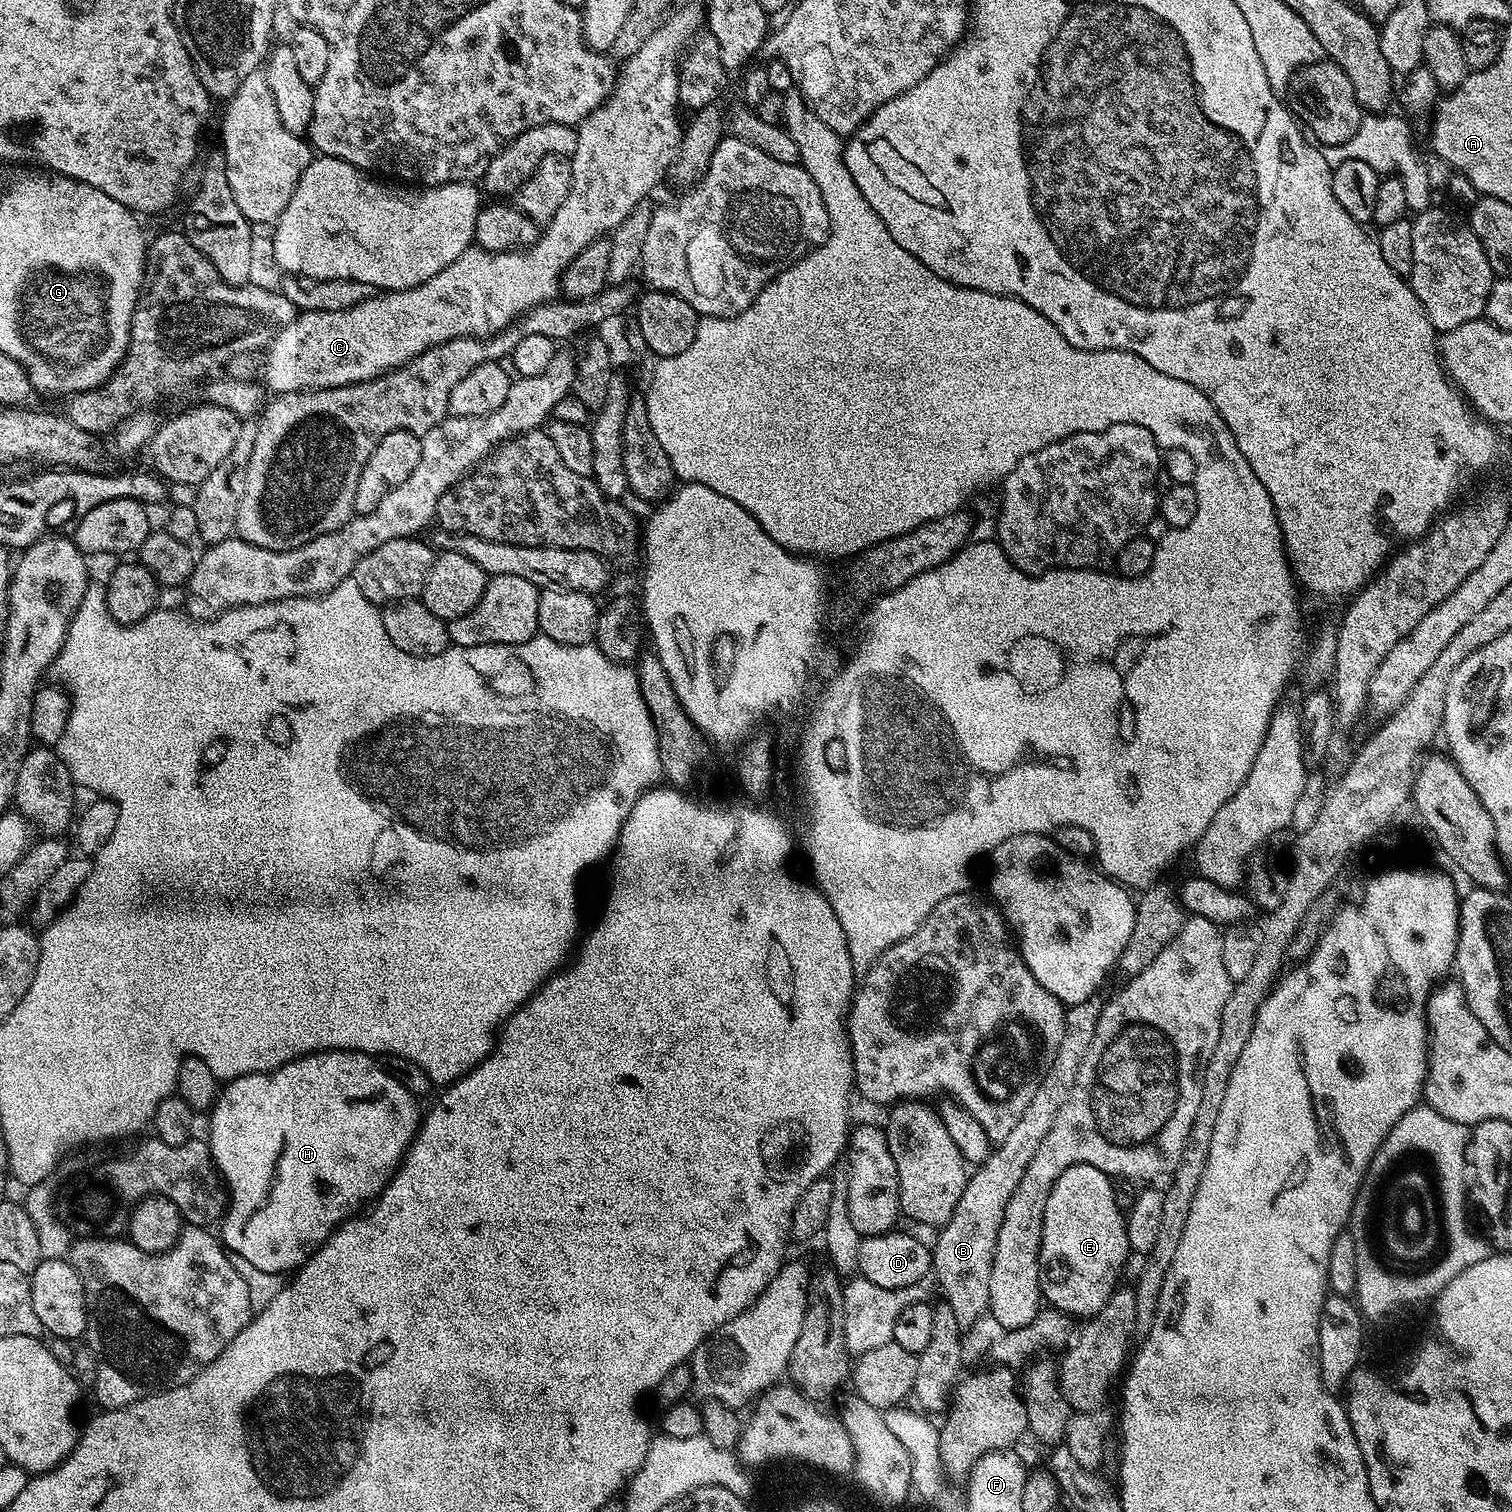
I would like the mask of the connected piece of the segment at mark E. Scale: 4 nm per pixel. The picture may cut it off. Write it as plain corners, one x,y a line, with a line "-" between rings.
1075,1164
1062,1170
1050,1190
1050,1198
1046,1198
1040,1247
1040,1290
1043,1299
1051,1307
1069,1318
1087,1318
1102,1310
1102,1306
1106,1306
1106,1302
1121,1283
1120,1271
1123,1270
1128,1256
1130,1257
1124,1225
1126,1216
1122,1208
1120,1212
1120,1204
1116,1201
1112,1184
1113,1177
1107,1176
1093,1164

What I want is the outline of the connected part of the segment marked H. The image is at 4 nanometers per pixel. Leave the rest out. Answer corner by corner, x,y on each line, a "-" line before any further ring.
311,1052
308,1056
291,1060
289,1064
277,1066
273,1072
246,1072
237,1080
227,1081
219,1089
216,1103
210,1109
212,1125
208,1128
208,1136
206,1135
206,1143
212,1149
216,1170
226,1185
228,1201
222,1223
219,1225
220,1232
218,1231
225,1249
232,1256
246,1258
250,1266
258,1266
258,1270
267,1272
288,1274
305,1264
344,1221
352,1219
363,1209
360,1207
367,1200
375,1201
396,1175
396,1169
404,1161
413,1138
420,1131
422,1108
420,1112
416,1104
419,1104
417,1097
413,1096
410,1090
406,1090
406,1086
402,1086
398,1078
390,1075
383,1063
378,1062
377,1057
366,1052

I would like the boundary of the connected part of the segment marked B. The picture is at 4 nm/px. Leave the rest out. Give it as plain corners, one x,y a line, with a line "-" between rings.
1094,995
1065,1011
1062,1042
1058,1042
1054,1062
1050,1062
1038,1090
1034,1090
1034,1098
1030,1098
1022,1118
1018,1118
1010,1134
1006,1134
1006,1138
999,1141
998,1146
993,1147
988,1157
969,1175
966,1190
962,1190
962,1198
958,1198
958,1206
954,1206
954,1214
939,1229
940,1237
936,1244
931,1245
931,1275
934,1280
936,1276
940,1283
943,1299
954,1310
954,1318
958,1318
958,1326
962,1330
974,1327
983,1316
989,1315
990,1274
998,1230
1006,1214
1006,1202
1010,1202
1010,1194
1018,1190
1018,1182
1022,1182
1026,1166
1030,1166
1046,1134
1050,1134
1050,1126
1054,1126
1058,1110
1066,1106
1070,1090
1074,1090
1078,1070
1082,1070
1082,1058
1086,1058
1086,1050
1090,1050
1090,1042
1094,1042
1094,1030
1098,1030
1098,1018
1104,1009
1105,1001
1100,999
1099,995

